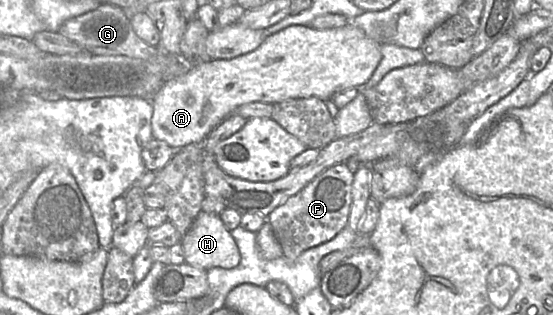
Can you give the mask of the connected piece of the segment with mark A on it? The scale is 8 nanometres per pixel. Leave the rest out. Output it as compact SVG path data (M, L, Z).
M351 20L345 26L332 29L315 29L306 25L290 25L274 34L268 35L259 47L249 53L232 59L211 59L206 62L189 65L184 73L164 82L160 90L154 95L152 99L153 114L151 119L152 136L157 140L167 143L173 149L178 149L191 143L204 142L206 137L219 123L233 114L235 109L244 104L253 102L275 104L286 99L309 97L331 100L331 97L341 90L348 88L359 88L360 90L361 86L368 81L381 60L380 45L367 37L361 29L354 26Z

